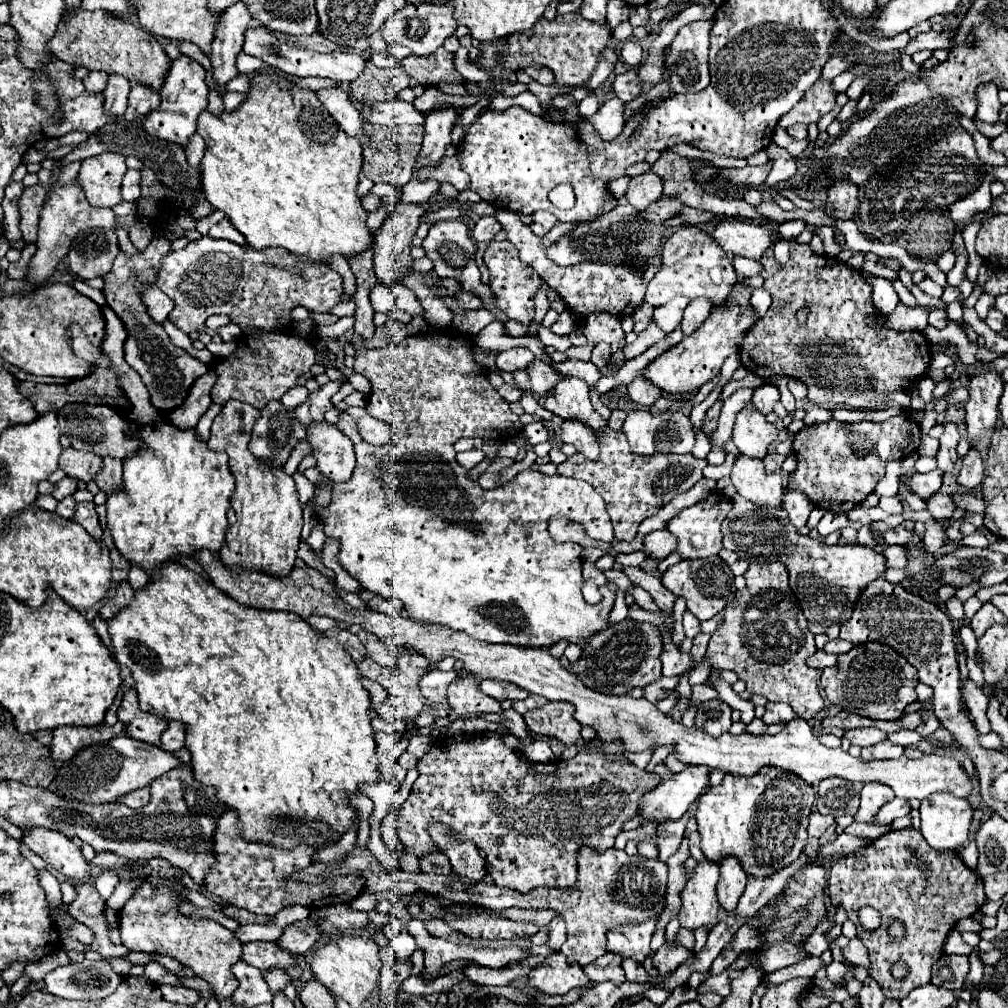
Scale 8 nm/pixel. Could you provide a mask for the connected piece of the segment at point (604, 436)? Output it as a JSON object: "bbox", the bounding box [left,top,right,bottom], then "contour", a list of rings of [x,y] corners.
{"bbox":[558,427,706,541],"contour":[[[610,427],[600,431],[598,445],[600,457],[596,461],[588,461],[582,453],[574,453],[558,465],[558,473],[564,477],[584,479],[600,493],[600,497],[606,501],[606,511],[618,541],[632,541],[638,533],[640,521],[656,515],[658,509],[670,503],[678,493],[694,487],[702,479],[702,469],[706,465],[706,459],[694,459],[692,455],[636,455],[630,451],[624,431],[614,431]]]}

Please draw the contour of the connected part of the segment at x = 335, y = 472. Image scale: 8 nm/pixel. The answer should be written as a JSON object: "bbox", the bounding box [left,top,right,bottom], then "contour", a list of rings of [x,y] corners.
{"bbox":[306,419,356,481],"contour":[[[326,419],[312,421],[308,425],[306,439],[314,447],[314,457],[318,459],[318,469],[332,481],[346,481],[356,465],[352,441]]]}

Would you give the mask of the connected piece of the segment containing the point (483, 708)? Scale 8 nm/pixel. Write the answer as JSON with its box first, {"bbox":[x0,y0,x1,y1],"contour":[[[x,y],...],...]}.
{"bbox":[448,673,500,717],"contour":[[[462,673],[448,687],[448,705],[458,717],[478,717],[484,713],[500,711],[500,701],[496,701],[494,697],[486,697],[472,673]]]}

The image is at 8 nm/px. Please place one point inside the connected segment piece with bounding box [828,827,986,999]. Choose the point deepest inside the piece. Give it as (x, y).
(897, 874)

